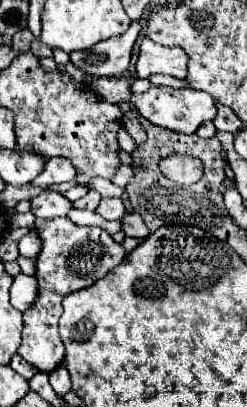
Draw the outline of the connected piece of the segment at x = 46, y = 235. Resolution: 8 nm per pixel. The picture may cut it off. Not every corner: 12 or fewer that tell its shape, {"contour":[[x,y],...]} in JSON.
{"contour":[[36,219],[38,297],[18,355],[50,373],[64,361],[62,299],[126,257],[100,227]]}

